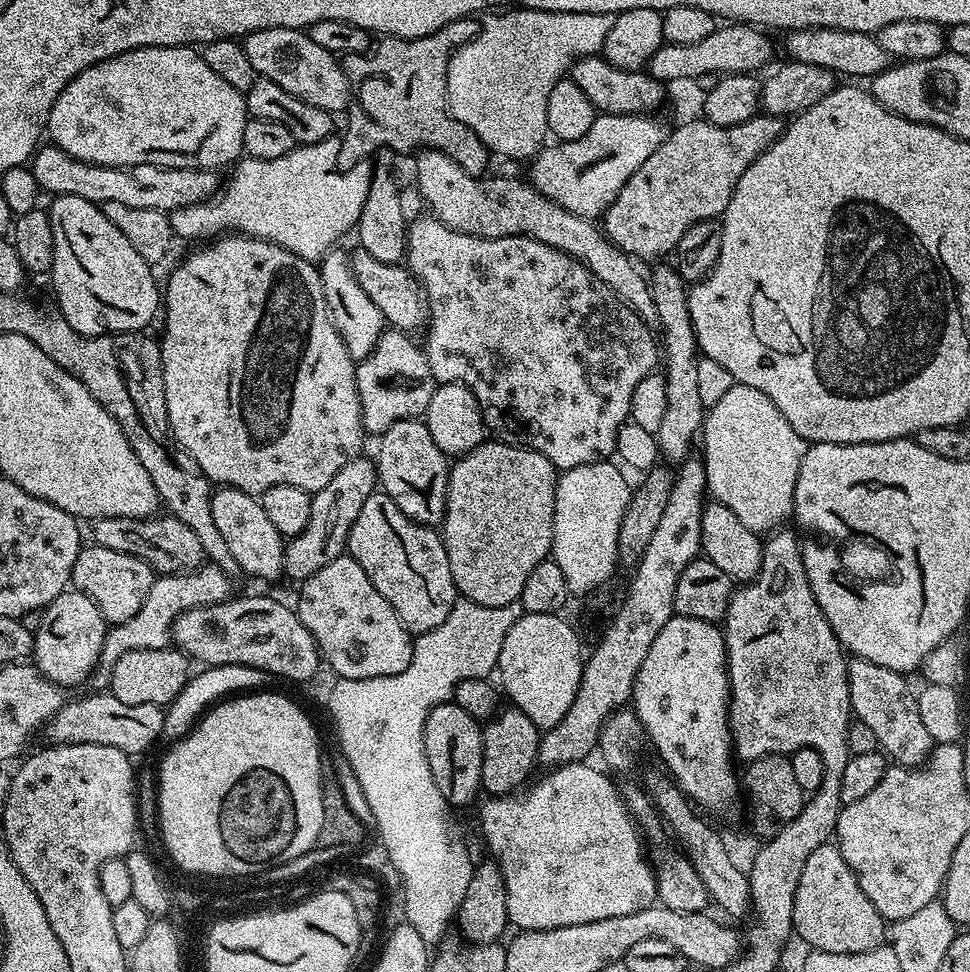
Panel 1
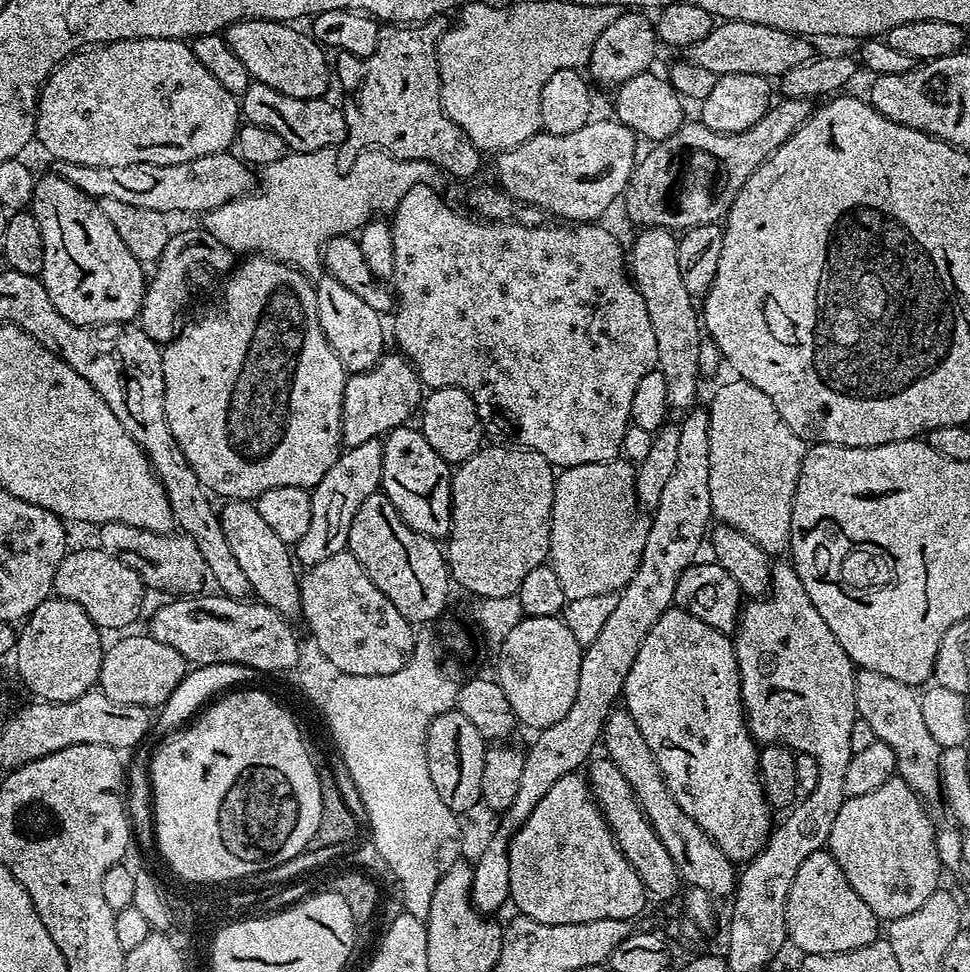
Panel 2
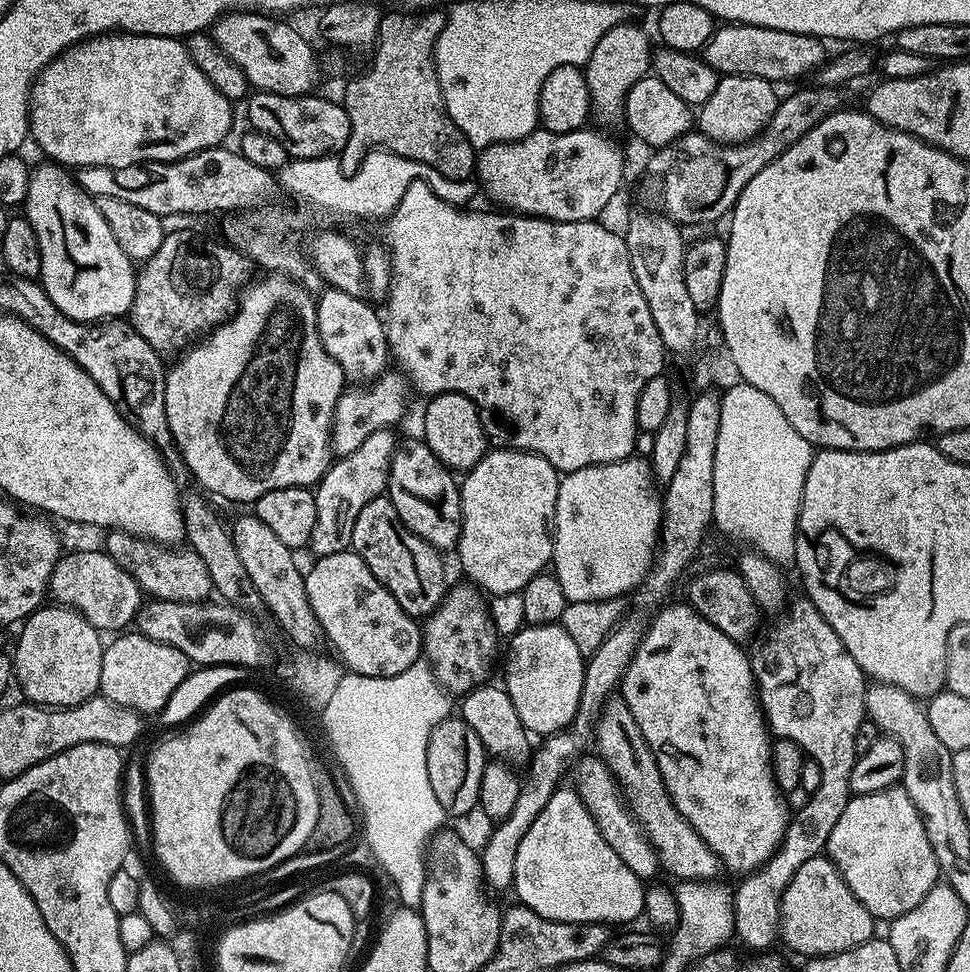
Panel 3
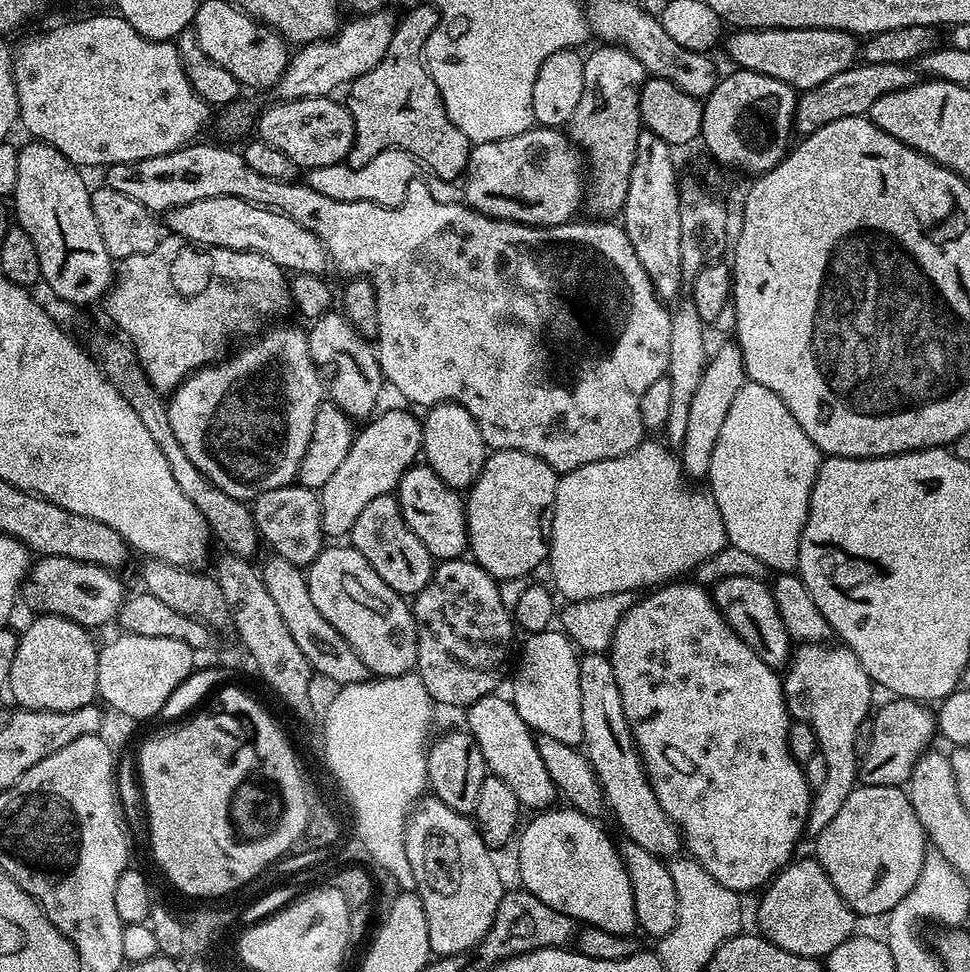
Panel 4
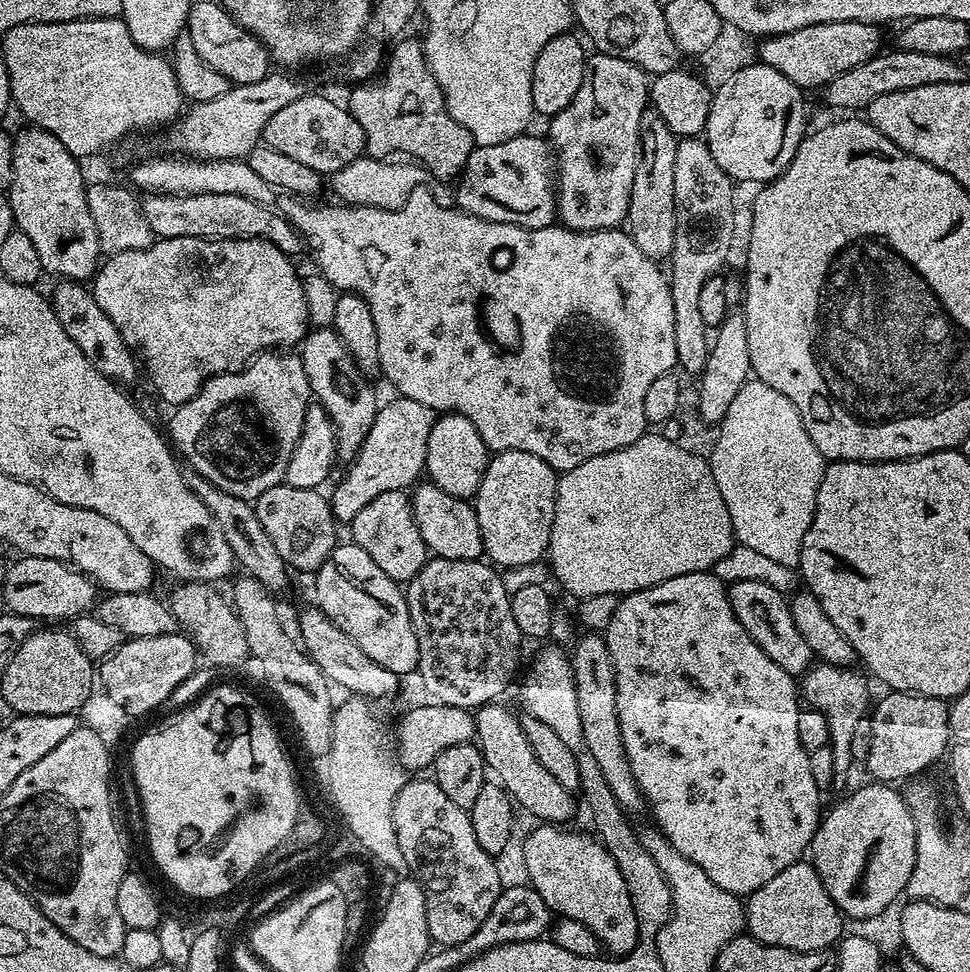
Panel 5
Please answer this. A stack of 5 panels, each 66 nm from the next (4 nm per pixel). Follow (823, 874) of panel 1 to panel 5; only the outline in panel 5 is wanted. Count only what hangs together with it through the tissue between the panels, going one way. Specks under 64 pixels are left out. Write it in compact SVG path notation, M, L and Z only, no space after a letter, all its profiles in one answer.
M810 862L786 866L766 886L754 890L746 900L746 932L758 942L799 952L831 949L845 935L845 917L826 894L822 878Z

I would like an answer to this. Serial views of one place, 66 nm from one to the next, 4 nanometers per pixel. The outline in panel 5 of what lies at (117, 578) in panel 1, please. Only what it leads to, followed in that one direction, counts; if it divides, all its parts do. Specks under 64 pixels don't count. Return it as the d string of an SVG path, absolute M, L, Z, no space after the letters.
M20 556L4 572L4 604L14 616L29 616L32 621L71 622L77 616L91 613L98 603L97 585L71 564L54 558Z

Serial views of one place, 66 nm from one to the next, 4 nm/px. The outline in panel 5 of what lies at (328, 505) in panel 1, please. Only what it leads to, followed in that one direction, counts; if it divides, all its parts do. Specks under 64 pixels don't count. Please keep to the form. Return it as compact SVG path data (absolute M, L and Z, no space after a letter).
M405 396L395 399L377 411L374 426L370 426L370 434L366 434L366 442L362 442L362 450L358 450L358 454L347 465L348 473L330 492L332 515L337 521L351 522L358 510L362 510L362 506L370 506L378 494L411 489L425 471L426 442L438 419L437 413L430 406Z

